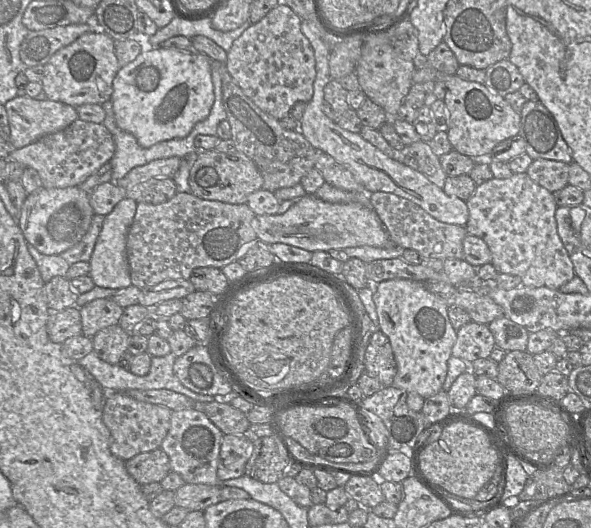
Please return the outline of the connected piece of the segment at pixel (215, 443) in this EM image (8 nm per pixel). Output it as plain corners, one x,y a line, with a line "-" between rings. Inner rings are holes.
198,409
174,410
171,414
169,431
160,448
168,455
170,471
178,473
185,483
219,485
217,468
223,433

